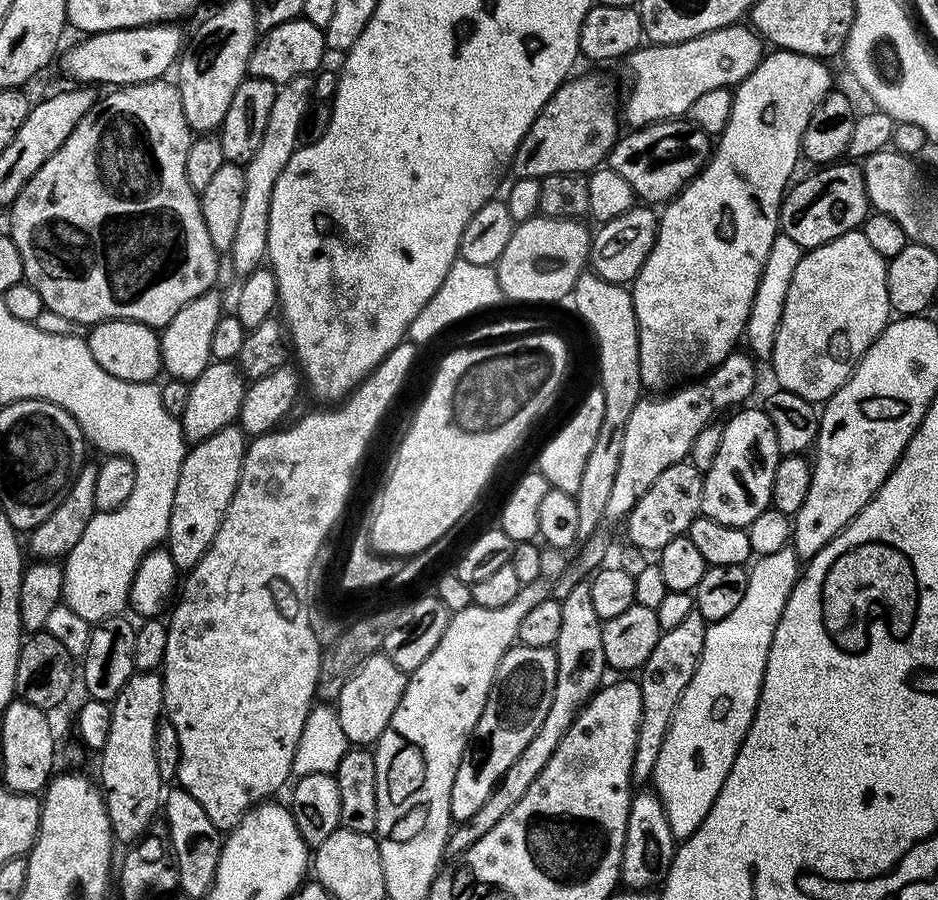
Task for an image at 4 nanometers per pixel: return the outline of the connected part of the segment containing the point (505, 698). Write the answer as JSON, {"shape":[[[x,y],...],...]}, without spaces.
{"shape":[[[520,644],[502,658],[494,674],[482,718],[472,731],[468,749],[460,759],[458,774],[454,774],[454,786],[450,786],[450,814],[453,821],[470,818],[490,798],[493,788],[510,770],[514,758],[526,750],[526,742],[538,734],[550,702],[554,702],[554,678],[558,670],[555,647],[526,646]]]}

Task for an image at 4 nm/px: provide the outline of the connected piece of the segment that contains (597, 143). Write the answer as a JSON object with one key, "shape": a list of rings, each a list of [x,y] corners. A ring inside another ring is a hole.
{"shape":[[[574,76],[565,79],[560,89],[544,101],[538,118],[534,118],[526,138],[522,138],[510,165],[517,177],[543,178],[567,172],[588,174],[607,161],[622,132],[616,88],[604,76]]]}

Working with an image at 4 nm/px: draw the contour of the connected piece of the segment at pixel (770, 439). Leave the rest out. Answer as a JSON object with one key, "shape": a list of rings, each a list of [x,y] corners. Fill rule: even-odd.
{"shape":[[[763,408],[736,410],[728,418],[728,425],[723,425],[720,433],[718,454],[714,454],[710,470],[704,473],[702,514],[714,522],[722,522],[722,526],[747,529],[754,518],[758,518],[758,514],[762,514],[771,505],[774,470],[778,470],[782,453],[778,446],[778,434],[774,434],[774,422],[770,422]]]}

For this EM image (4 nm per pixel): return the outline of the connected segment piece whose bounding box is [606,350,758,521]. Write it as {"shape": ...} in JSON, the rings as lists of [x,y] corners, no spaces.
{"shape":[[[733,350],[717,368],[705,372],[703,376],[681,383],[663,394],[645,395],[638,406],[634,406],[634,414],[630,414],[630,422],[626,422],[624,427],[622,459],[618,462],[614,491],[606,505],[606,517],[609,521],[623,521],[638,502],[638,498],[642,498],[642,494],[650,490],[654,478],[658,478],[662,470],[688,460],[698,434],[702,434],[702,430],[715,421],[712,419],[719,412],[727,413],[743,405],[750,390],[754,390],[758,364],[747,351],[740,351]]]}

